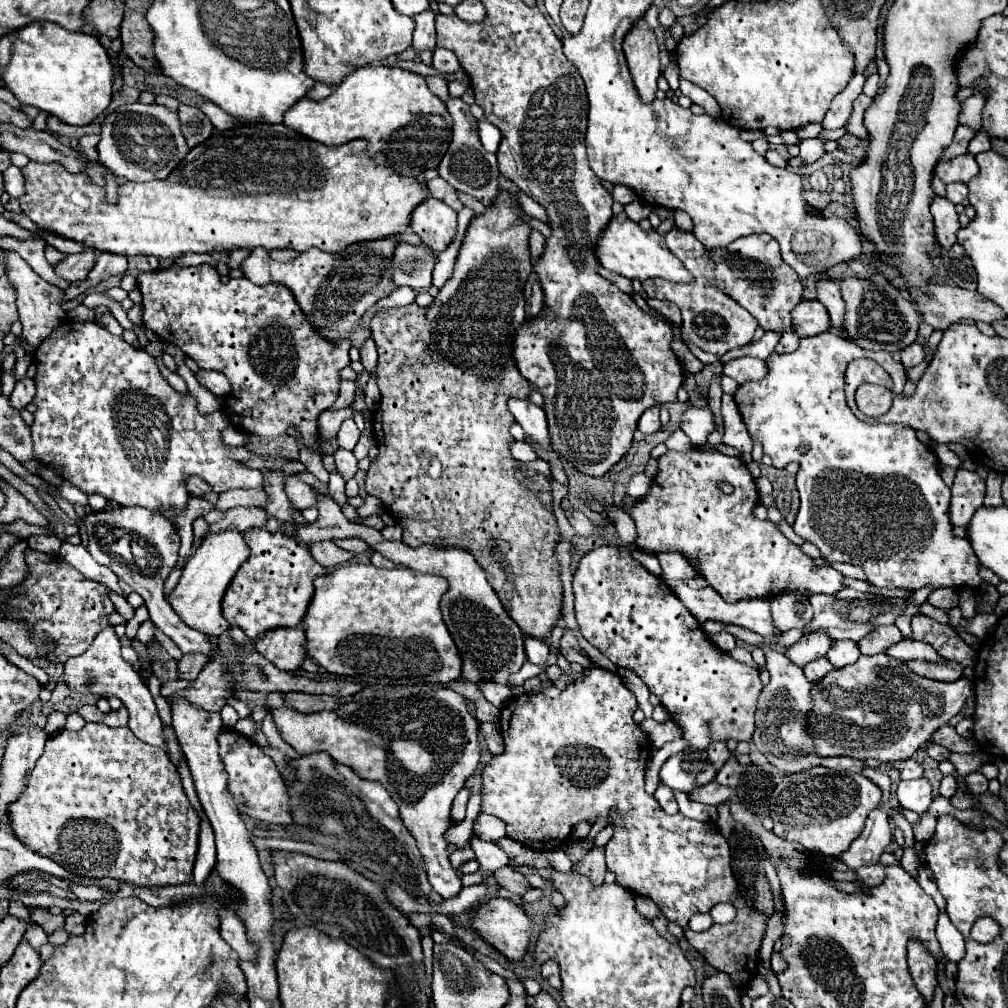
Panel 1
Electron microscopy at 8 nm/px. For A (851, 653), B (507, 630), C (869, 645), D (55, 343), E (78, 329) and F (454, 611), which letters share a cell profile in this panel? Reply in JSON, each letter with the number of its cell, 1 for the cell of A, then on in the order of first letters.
{"A":1,"B":2,"C":3,"D":4,"E":4,"F":2}

